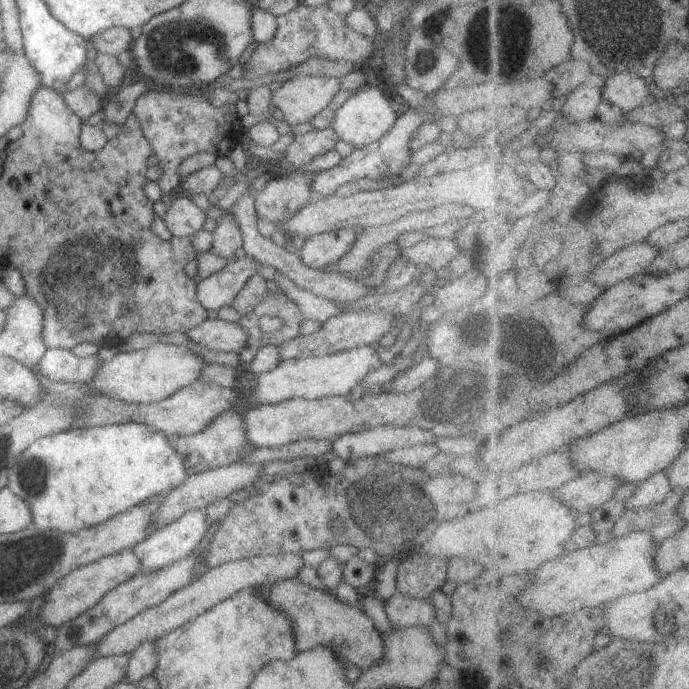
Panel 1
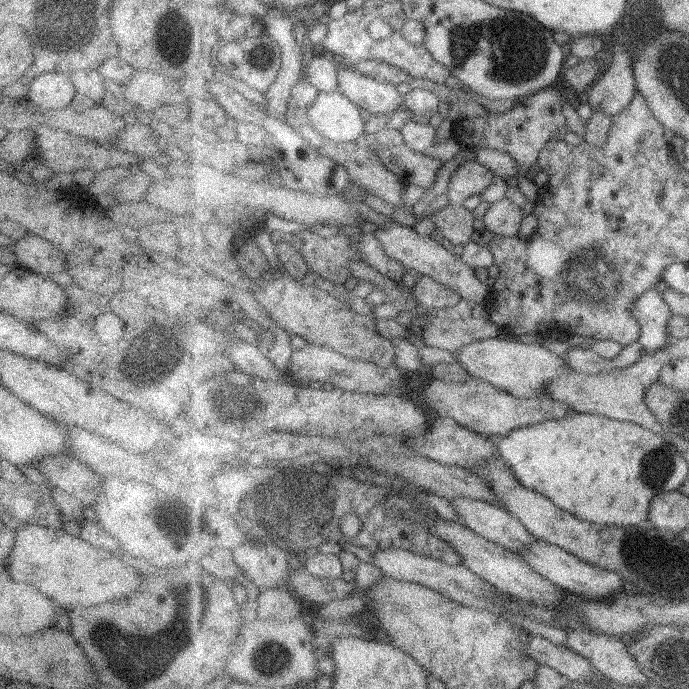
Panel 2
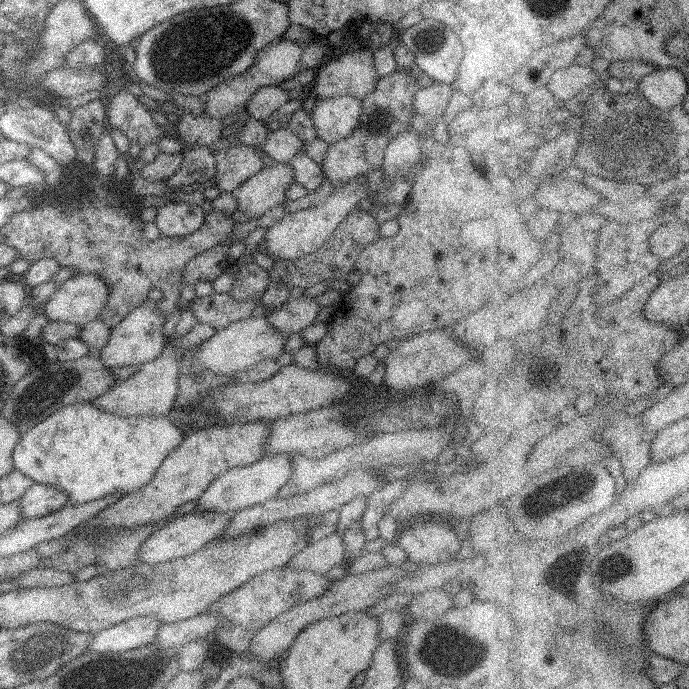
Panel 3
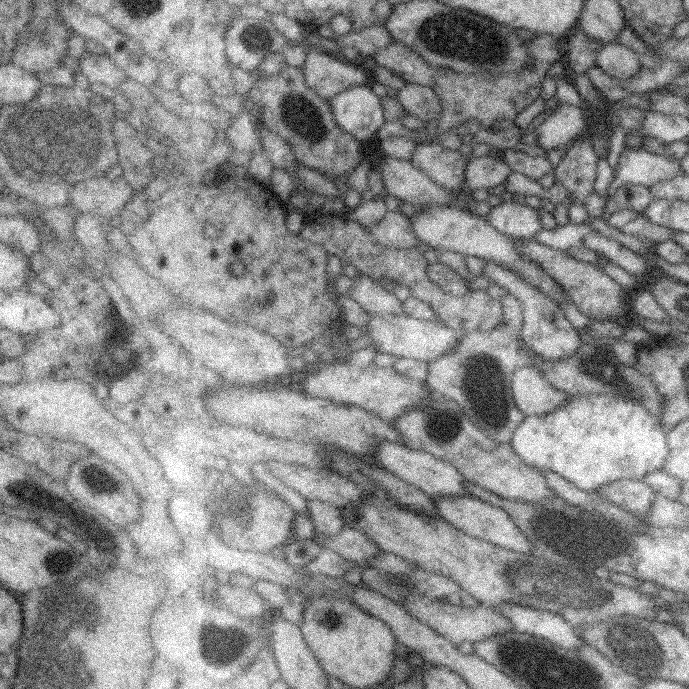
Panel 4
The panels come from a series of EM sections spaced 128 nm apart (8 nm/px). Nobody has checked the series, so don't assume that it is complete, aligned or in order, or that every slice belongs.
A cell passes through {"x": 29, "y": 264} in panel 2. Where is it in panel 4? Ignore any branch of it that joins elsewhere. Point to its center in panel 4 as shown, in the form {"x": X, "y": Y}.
{"x": 13, "y": 231}

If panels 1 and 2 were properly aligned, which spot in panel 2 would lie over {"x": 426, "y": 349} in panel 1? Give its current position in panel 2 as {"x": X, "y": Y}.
{"x": 262, "y": 349}

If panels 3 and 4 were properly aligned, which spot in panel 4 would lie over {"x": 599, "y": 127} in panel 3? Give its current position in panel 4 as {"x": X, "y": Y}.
{"x": 89, "y": 127}

